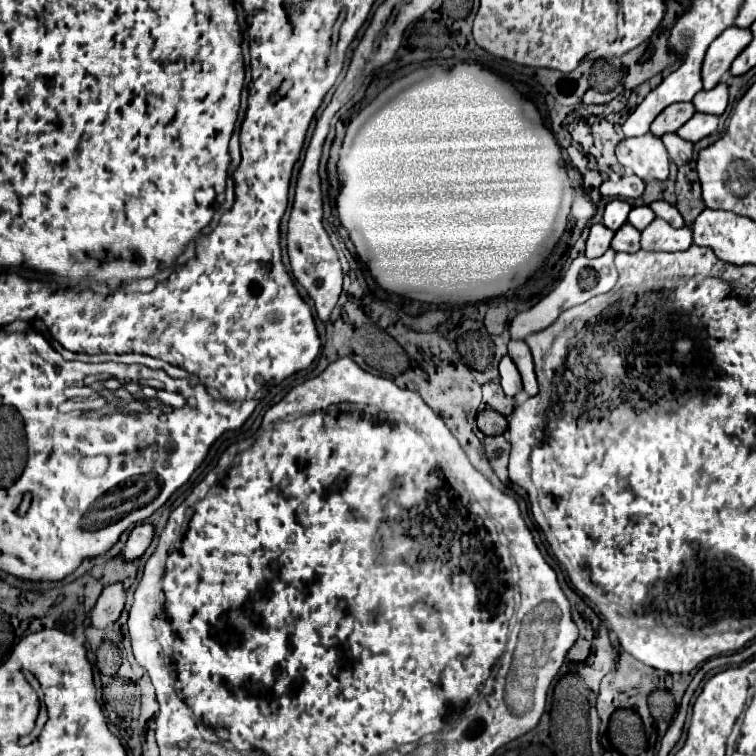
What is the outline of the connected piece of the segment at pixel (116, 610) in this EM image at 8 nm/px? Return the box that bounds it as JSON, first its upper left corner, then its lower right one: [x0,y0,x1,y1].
[90,582,126,628]

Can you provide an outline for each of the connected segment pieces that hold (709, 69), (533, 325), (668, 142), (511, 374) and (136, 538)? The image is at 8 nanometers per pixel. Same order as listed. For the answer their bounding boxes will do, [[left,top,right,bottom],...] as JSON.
[[702,26,752,90],[508,248,618,340],[662,134,694,166],[500,356,522,396],[122,524,154,560]]

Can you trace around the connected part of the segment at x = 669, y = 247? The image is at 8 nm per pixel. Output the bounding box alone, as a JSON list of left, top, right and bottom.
[642,218,692,252]

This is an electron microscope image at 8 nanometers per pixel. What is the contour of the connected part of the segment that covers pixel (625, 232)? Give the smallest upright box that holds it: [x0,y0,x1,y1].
[612,224,640,252]

